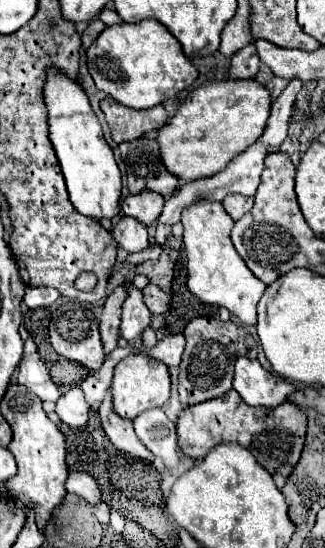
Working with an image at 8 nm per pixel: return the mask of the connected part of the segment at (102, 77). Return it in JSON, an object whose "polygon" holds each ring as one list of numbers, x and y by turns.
{"polygon":[[155,19,105,27,87,49,87,67,97,89,131,109,151,109,197,79,197,69,183,55,179,41]]}

